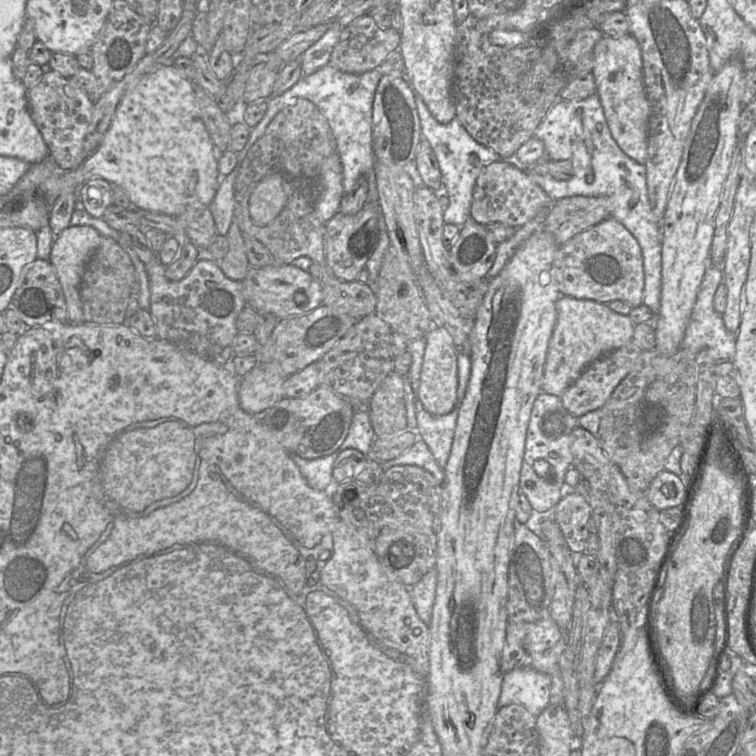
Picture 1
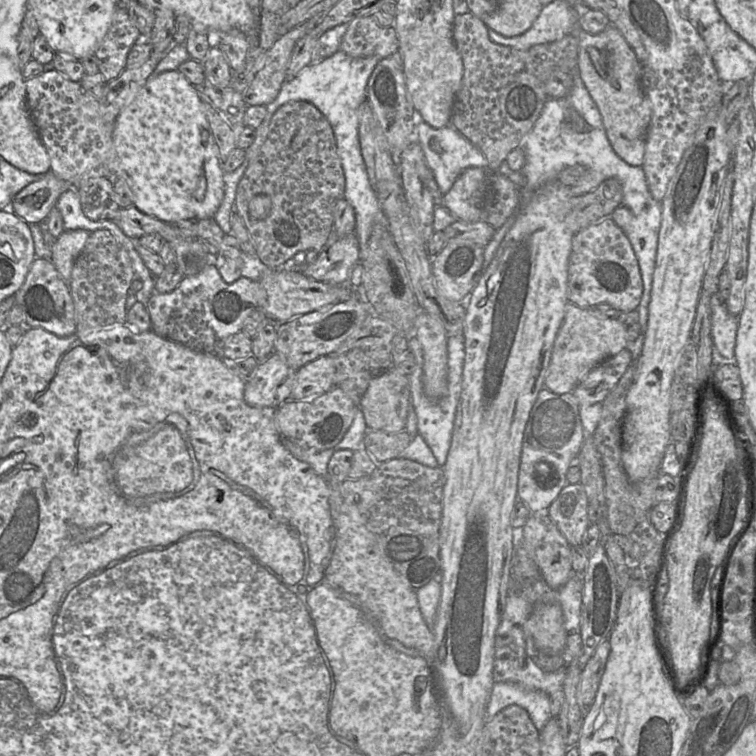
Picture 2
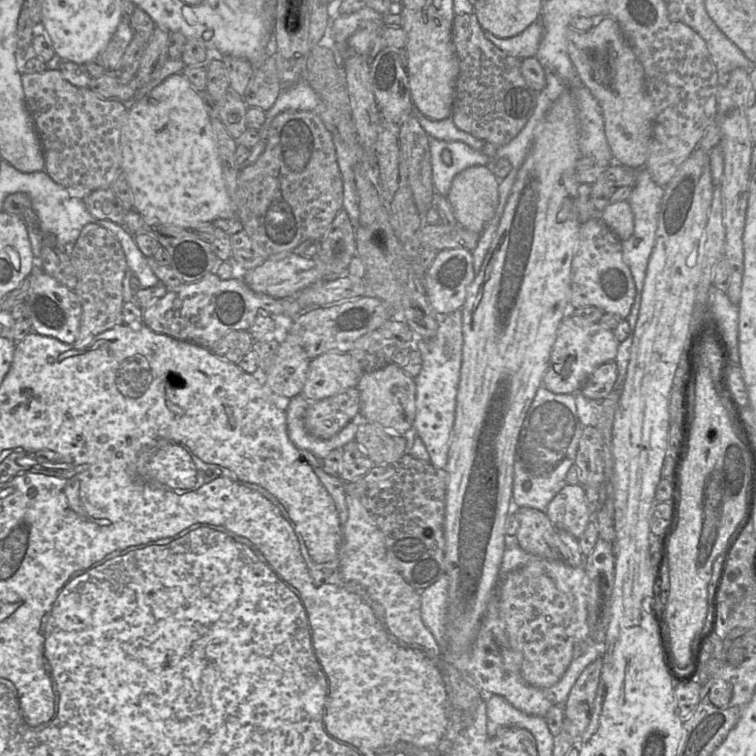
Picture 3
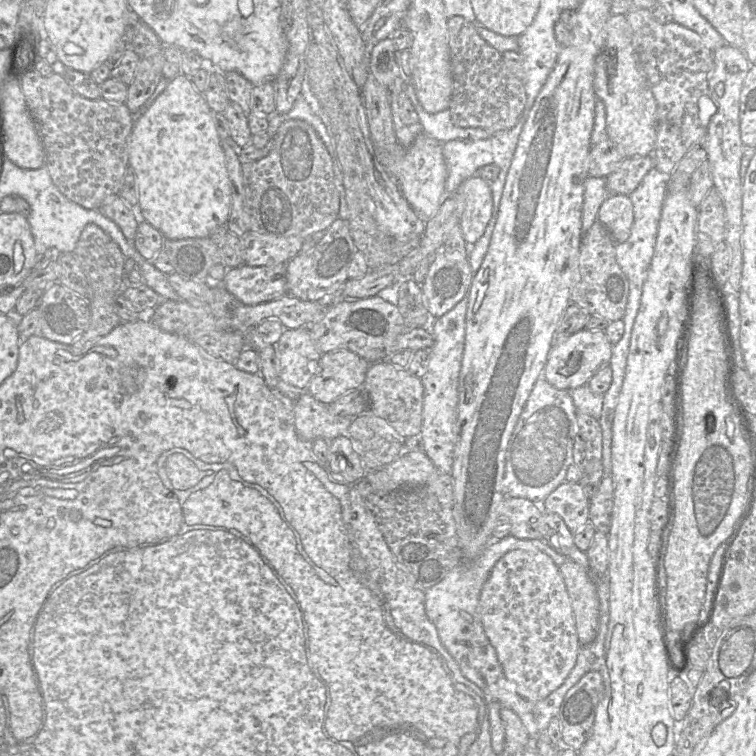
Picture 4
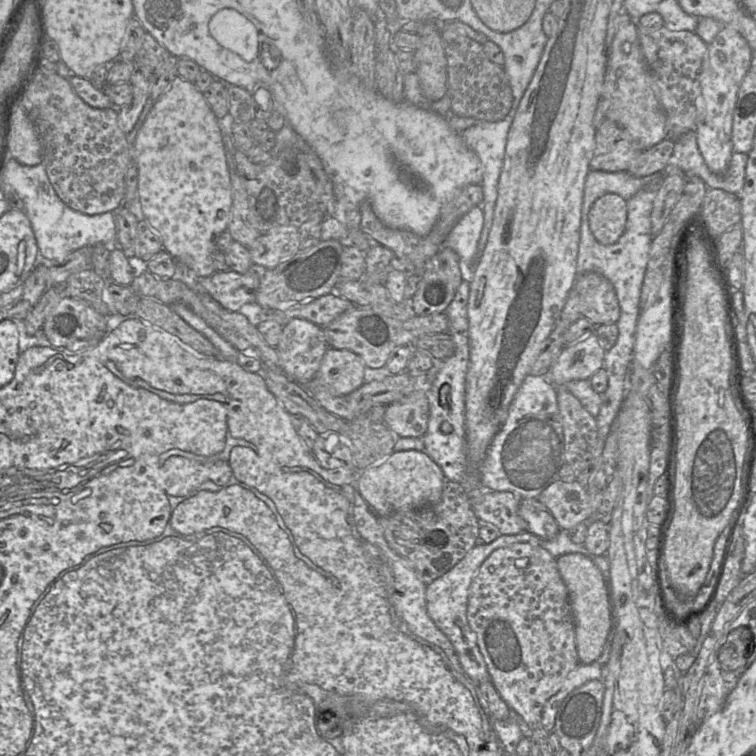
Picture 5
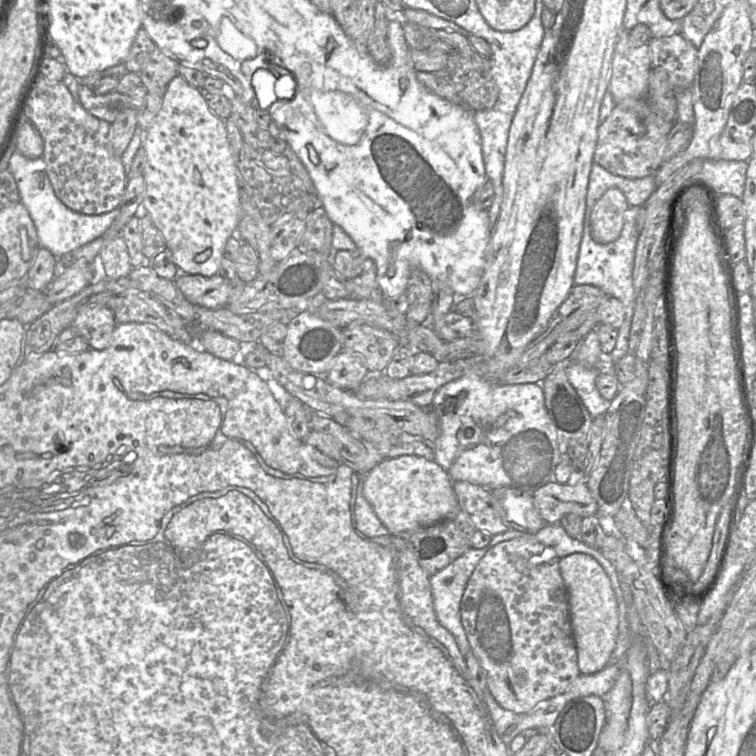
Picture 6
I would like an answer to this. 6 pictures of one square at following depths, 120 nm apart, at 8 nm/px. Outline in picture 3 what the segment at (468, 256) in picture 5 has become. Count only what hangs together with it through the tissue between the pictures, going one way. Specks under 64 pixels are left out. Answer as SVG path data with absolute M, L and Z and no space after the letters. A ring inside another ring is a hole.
M476 165L457 174L447 195L457 224L477 234L481 234L495 214L498 204L499 181L492 172L491 165Z

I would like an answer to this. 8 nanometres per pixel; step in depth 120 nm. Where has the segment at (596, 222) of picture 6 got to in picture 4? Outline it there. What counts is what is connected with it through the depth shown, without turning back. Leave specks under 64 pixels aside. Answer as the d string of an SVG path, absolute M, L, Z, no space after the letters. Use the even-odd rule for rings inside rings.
M610 194L597 214L597 221L604 226L615 243L623 243L629 238L633 219L630 198L622 194Z

